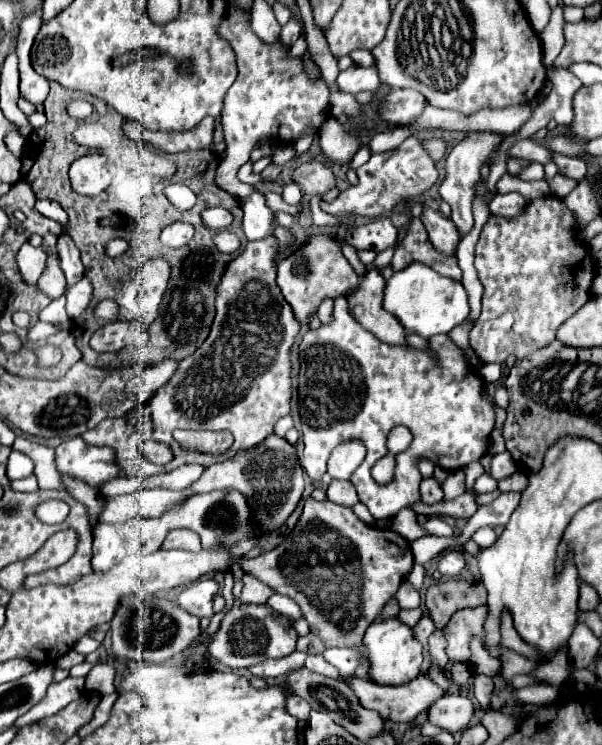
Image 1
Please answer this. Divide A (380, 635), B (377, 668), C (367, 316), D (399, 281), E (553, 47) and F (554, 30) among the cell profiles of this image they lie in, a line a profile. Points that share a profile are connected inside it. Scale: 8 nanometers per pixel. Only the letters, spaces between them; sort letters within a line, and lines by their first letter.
A B
C
D
E F

